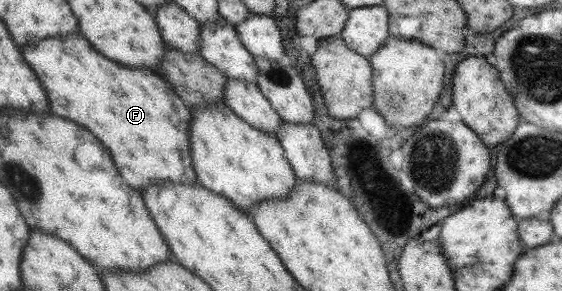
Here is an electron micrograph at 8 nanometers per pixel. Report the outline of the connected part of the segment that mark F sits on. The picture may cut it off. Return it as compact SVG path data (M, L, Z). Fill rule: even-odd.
M72 33L60 39L42 39L22 47L23 60L38 77L50 111L58 117L68 117L80 127L88 129L110 153L120 177L126 185L142 191L148 183L166 180L175 184L198 183L190 161L188 124L190 109L172 91L170 85L158 73L144 68L121 66L98 55L90 49L90 43L80 35Z

